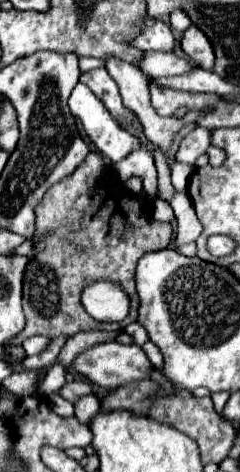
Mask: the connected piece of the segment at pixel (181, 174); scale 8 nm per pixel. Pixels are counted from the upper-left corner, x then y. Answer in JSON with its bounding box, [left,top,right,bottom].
[172,162,194,190]

